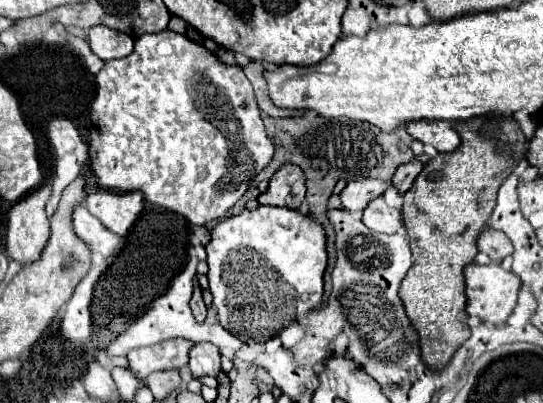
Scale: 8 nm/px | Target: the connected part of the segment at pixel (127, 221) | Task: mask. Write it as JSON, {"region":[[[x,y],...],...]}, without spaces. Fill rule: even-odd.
{"region":[[[99,190],[87,196],[85,206],[111,232],[117,232],[119,236],[127,236],[143,210],[143,196],[141,192],[119,194],[119,192]]]}

